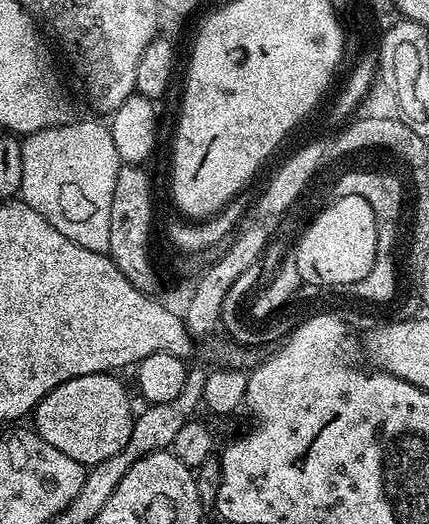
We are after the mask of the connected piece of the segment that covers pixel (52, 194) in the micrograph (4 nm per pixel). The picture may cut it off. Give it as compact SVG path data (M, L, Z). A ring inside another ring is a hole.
M71 119L22 138L18 196L73 243L107 253L109 209L120 166L113 135L104 122Z

